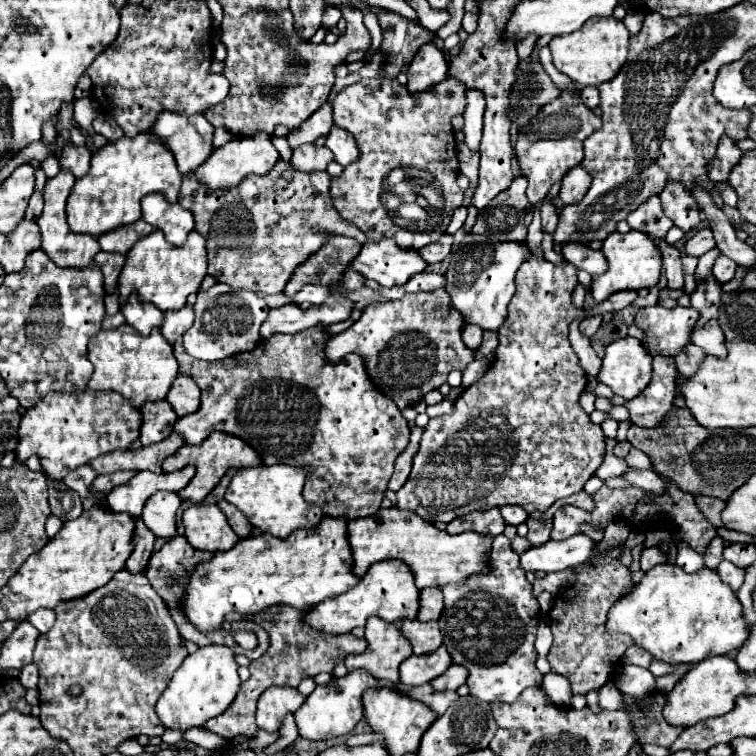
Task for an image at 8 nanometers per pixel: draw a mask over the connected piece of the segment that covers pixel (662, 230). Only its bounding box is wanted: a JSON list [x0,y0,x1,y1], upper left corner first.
[626,196,674,238]

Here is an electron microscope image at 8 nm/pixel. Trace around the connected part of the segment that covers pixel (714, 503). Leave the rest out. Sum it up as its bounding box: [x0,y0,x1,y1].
[696,496,726,528]

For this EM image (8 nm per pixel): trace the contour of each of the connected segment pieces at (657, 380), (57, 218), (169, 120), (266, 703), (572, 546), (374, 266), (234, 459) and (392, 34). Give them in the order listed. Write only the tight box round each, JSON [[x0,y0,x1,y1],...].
[[624,356,678,428],[36,170,100,268],[150,112,214,174],[256,686,306,732],[520,534,594,572],[350,238,428,288],[162,432,262,504],[378,10,436,78]]

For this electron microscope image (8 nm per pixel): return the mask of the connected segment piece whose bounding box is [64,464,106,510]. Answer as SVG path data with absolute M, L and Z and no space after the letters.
M90 464L80 466L80 468L72 470L72 472L68 472L68 476L64 476L66 486L72 488L72 490L76 490L76 492L80 494L82 504L84 504L84 510L92 508L92 506L98 504L98 502L106 504L106 496L92 496L92 494L90 494L90 484L92 484L92 480L94 480L96 476L98 476L98 474L90 468Z

